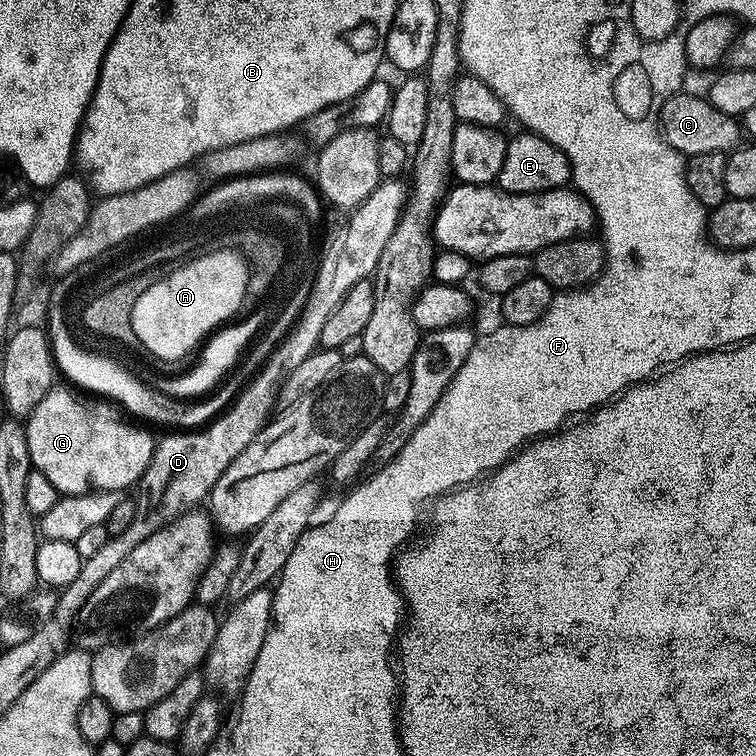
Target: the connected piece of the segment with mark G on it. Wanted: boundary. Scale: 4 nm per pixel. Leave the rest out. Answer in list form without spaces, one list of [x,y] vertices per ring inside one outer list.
[[[63,387],[50,389],[26,418],[33,469],[50,478],[57,493],[66,496],[131,489],[147,470],[157,441],[147,427],[129,422],[109,401]]]

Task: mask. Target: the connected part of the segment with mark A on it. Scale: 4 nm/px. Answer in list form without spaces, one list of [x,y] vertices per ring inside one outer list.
[[[206,254],[196,256],[179,266],[173,267],[168,276],[154,281],[134,302],[133,328],[141,349],[160,360],[180,360],[196,343],[199,345],[209,334],[227,325],[239,310],[240,303],[246,300],[248,291],[249,261],[243,256]]]

